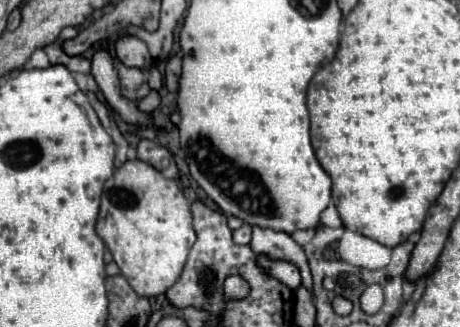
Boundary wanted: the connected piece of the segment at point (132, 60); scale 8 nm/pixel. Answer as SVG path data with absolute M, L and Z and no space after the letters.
M125 36L121 40L117 40L115 44L117 50L117 58L131 68L139 68L143 72L149 72L153 66L153 58L145 46L145 42L141 42L139 38L133 36Z

